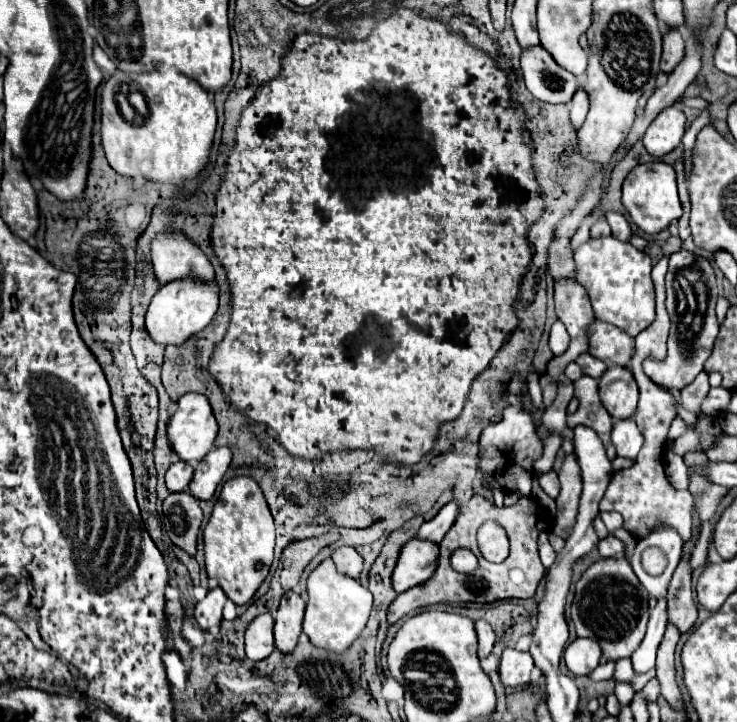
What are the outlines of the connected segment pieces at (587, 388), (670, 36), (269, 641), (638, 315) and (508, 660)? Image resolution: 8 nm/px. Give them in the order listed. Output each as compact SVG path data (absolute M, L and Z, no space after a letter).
M580 377L576 383L576 397L579 399L578 411L574 415L567 417L567 424L574 429L576 425L588 425L592 427L600 439L602 439L604 447L606 447L606 455L608 459L616 457L616 449L610 441L610 431L612 431L612 417L608 415L608 411L604 409L604 405L600 403L598 397L598 381L592 377Z
M678 29L674 31L668 31L664 35L664 53L662 53L662 63L660 63L660 69L664 73L672 73L674 67L680 63L684 55L684 39L680 35Z
M270 613L258 615L246 629L246 655L252 661L262 661L274 651L274 619Z
M616 237L588 239L574 253L578 265L578 283L588 291L594 315L600 321L612 323L630 337L642 333L654 321L654 285L650 279L652 261L646 251L638 251L630 243Z
M504 649L500 663L500 677L504 687L524 687L530 685L530 673L534 669L534 661L530 653L522 653L516 649Z

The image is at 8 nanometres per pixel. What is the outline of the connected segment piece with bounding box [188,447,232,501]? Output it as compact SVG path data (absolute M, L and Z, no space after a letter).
M212 447L208 455L194 469L194 477L188 485L190 493L196 499L204 499L204 501L212 499L230 461L232 461L232 453L228 447Z

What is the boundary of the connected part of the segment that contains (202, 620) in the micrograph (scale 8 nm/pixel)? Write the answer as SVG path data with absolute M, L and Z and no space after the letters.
M216 587L216 589L210 589L208 595L196 605L194 609L194 617L198 621L198 625L208 631L212 625L220 625L222 621L222 609L224 609L224 603L228 601L226 593Z

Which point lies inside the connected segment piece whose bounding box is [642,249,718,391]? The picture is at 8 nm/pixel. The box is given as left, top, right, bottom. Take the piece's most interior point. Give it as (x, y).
(691, 294)

